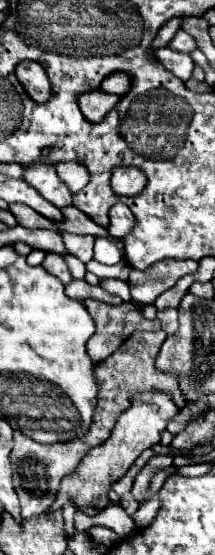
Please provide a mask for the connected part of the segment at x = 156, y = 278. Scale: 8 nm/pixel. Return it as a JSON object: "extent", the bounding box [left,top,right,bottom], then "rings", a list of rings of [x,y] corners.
{"extent":[128,261,196,303],"rings":[[[158,261],[158,265],[150,265],[146,273],[132,269],[128,281],[132,299],[138,303],[154,303],[160,293],[176,283],[176,279],[186,273],[194,273],[196,269],[196,261]]]}

